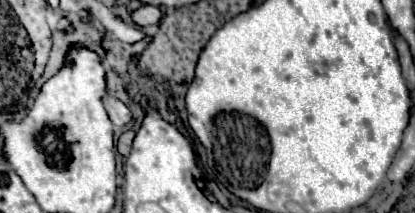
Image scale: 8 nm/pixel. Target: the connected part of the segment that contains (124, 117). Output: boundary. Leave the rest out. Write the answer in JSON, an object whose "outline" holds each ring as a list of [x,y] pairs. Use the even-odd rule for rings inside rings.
{"outline":[[[104,95],[102,101],[104,101],[104,107],[106,107],[106,111],[108,111],[110,121],[112,121],[116,127],[124,127],[124,125],[132,119],[130,109],[128,109],[120,99],[110,97],[110,95]]]}

